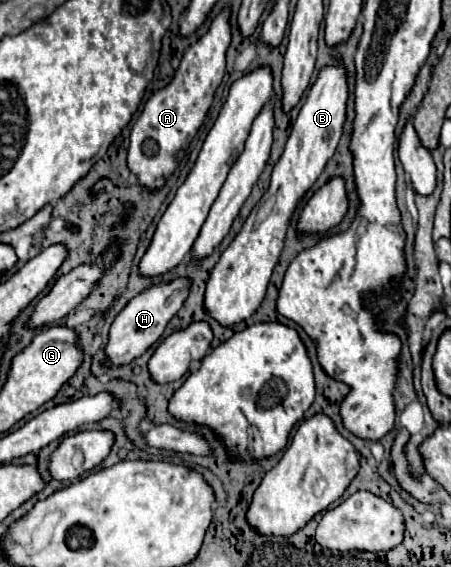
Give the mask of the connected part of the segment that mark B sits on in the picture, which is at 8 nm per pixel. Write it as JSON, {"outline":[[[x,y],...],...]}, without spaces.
{"outline":[[[325,67],[315,85],[309,89],[307,99],[299,111],[293,131],[287,139],[285,151],[271,173],[269,191],[263,193],[261,201],[253,207],[243,229],[237,233],[233,243],[223,251],[219,263],[211,271],[205,291],[205,309],[221,325],[231,327],[255,313],[261,305],[273,267],[279,261],[285,245],[285,235],[291,223],[291,215],[301,203],[303,195],[313,187],[317,177],[323,173],[325,163],[333,157],[343,123],[347,103],[347,79],[343,67]]]}

